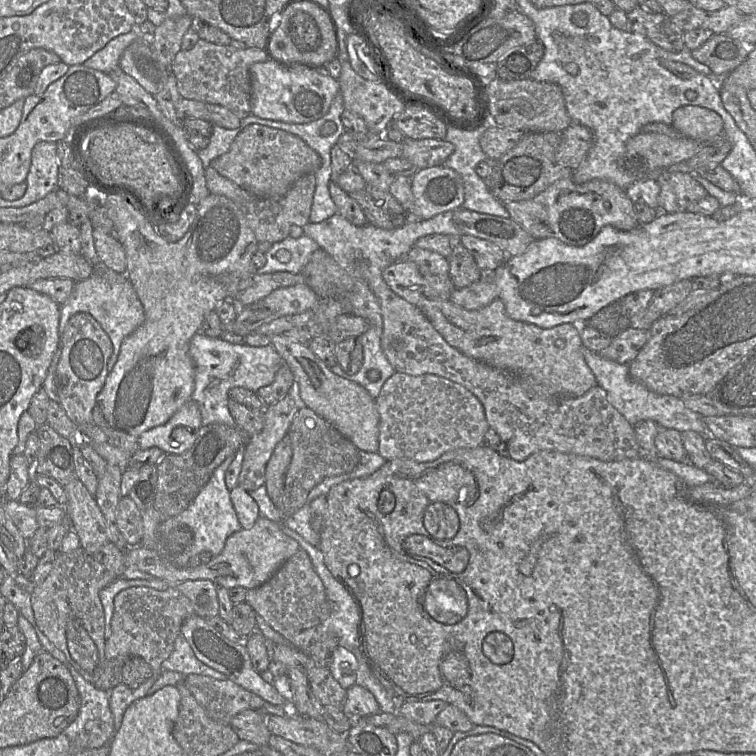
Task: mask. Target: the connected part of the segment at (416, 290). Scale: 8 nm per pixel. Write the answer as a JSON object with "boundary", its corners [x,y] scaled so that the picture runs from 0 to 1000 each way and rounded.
{"boundary":[[[538,343],[512,352],[504,362],[516,382],[552,406],[594,456],[619,472],[673,491],[709,522],[766,525],[791,509],[772,476],[767,440],[757,427],[721,435],[680,423],[671,417],[661,394],[639,407],[616,410],[585,396],[560,366],[552,349]]]}

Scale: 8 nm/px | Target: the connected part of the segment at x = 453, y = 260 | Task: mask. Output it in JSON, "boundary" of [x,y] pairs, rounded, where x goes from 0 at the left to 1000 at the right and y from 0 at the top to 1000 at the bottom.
{"boundary":[[[602,316],[597,336],[591,340],[594,347],[594,366],[602,381],[614,381],[635,370],[643,361],[638,358],[626,337]]]}

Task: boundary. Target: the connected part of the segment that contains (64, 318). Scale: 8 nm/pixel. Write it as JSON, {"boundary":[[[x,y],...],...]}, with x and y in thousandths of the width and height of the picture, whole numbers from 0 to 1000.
{"boundary":[[[134,348],[126,351],[124,361],[112,370],[101,372],[98,381],[90,396],[79,403],[78,421],[78,448],[77,460],[70,472],[69,480],[63,488],[62,497],[56,508],[71,530],[78,530],[78,524],[74,517],[71,501],[74,496],[74,487],[79,474],[83,452],[83,442],[90,423],[102,414],[116,414],[124,419],[132,429],[134,434],[144,444],[148,456],[149,467],[144,474],[142,481],[143,493],[149,488],[163,452],[163,443],[177,439],[192,423],[190,409],[184,397],[180,385],[177,384],[167,361],[155,361]]]}

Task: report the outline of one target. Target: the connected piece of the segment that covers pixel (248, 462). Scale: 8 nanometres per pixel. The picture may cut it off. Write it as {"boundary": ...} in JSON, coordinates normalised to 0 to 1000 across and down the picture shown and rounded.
{"boundary":[[[381,521],[364,534],[351,537],[347,569],[325,582],[315,643],[328,651],[351,640],[352,615],[366,586],[381,573],[394,542]]]}

